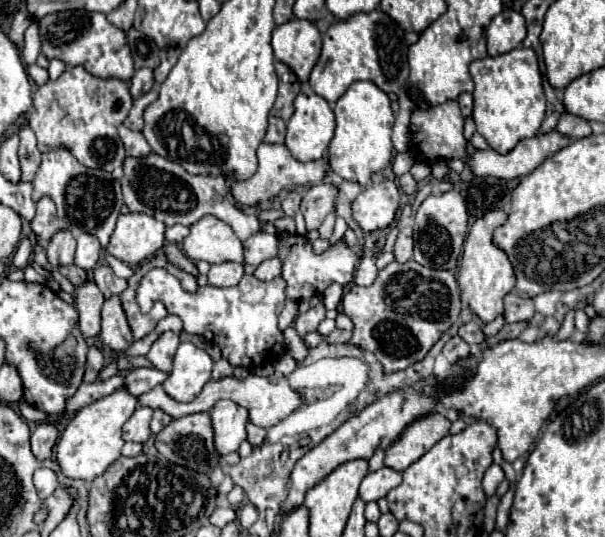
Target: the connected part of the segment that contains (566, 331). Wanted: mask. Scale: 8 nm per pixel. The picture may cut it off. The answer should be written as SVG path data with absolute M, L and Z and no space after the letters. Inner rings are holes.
M569 310L567 316L565 316L565 320L563 320L563 324L561 324L561 328L559 328L559 332L557 332L559 340L569 338L575 332L575 318L573 316L575 316L575 310Z

